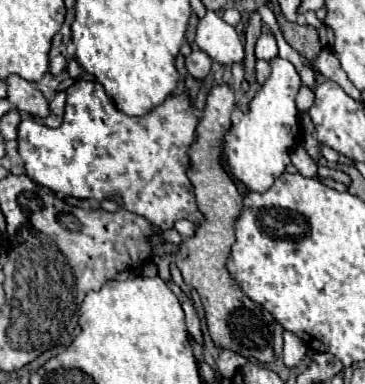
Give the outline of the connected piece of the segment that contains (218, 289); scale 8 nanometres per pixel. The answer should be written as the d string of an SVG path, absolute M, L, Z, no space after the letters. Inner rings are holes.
M231 85L213 87L207 97L207 105L205 105L205 111L197 127L197 141L189 149L189 157L191 157L189 179L195 187L197 205L201 213L205 215L205 221L195 229L195 235L191 239L181 243L175 263L185 283L197 289L203 301L203 307L207 311L207 325L209 325L211 339L223 349L233 349L235 353L257 359L261 363L271 363L275 359L273 341L271 341L273 327L269 327L271 323L267 321L261 307L255 305L239 289L239 285L235 283L235 279L229 275L225 267L231 247L235 243L235 221L243 209L243 197L235 181L223 169L223 163L221 163L221 147L223 147L225 133L231 127L233 109L235 109L233 87Z

